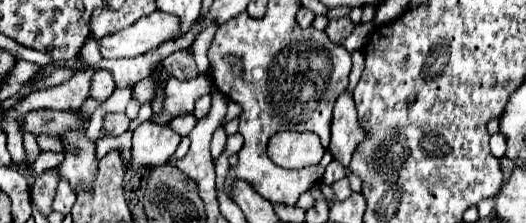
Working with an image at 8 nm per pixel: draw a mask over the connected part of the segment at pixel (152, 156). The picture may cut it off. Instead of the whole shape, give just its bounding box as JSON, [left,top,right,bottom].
[125,122,181,174]

